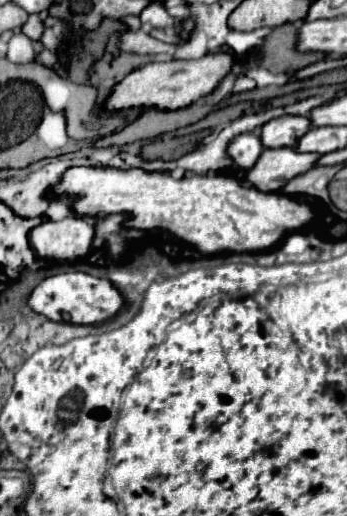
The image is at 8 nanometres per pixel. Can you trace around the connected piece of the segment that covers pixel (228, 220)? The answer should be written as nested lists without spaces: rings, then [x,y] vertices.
[[[69,167],[55,185],[47,189],[49,199],[69,199],[71,209],[77,217],[107,217],[113,213],[123,213],[127,219],[125,227],[133,229],[167,229],[181,241],[197,247],[207,255],[221,253],[253,253],[273,249],[287,237],[291,231],[303,227],[311,221],[313,211],[305,203],[297,203],[285,195],[263,193],[255,187],[243,185],[239,179],[229,175],[185,175],[173,179],[163,171],[145,171],[145,169],[117,169],[117,167]]]

